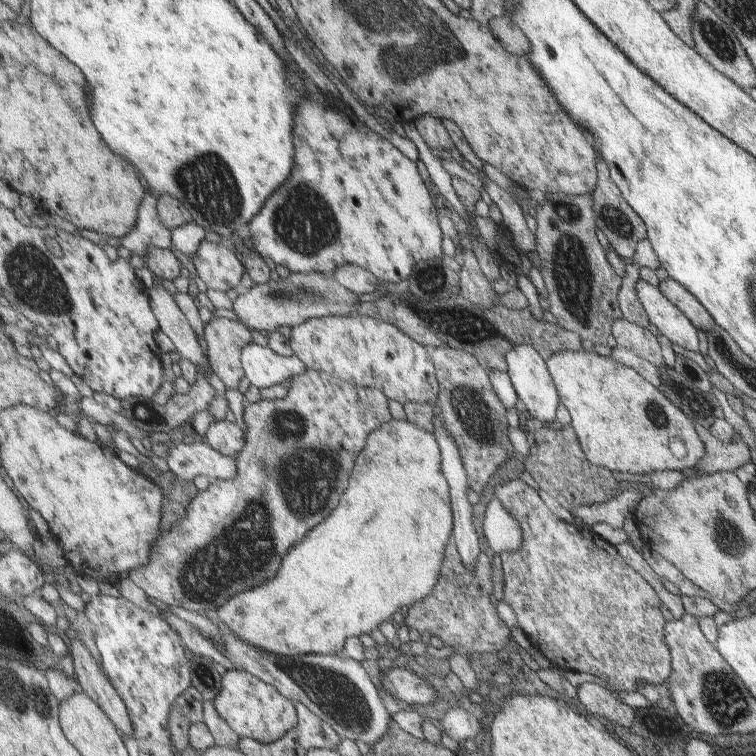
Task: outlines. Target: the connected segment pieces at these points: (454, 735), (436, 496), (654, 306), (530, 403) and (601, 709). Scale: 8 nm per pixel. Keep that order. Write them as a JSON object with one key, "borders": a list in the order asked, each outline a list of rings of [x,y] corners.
{"borders":[[[[459,707],[448,709],[442,718],[437,720],[445,729],[445,734],[455,742],[461,744],[467,738],[475,738],[481,722],[475,716]]],[[[389,420],[384,427],[381,427],[371,434],[366,440],[365,454],[361,454],[361,462],[357,462],[357,470],[353,470],[353,482],[349,482],[349,490],[345,490],[345,498],[341,498],[341,506],[337,506],[337,510],[333,510],[333,514],[329,514],[329,518],[325,522],[321,522],[321,526],[315,526],[313,528],[313,534],[309,534],[309,538],[305,538],[305,542],[299,542],[293,550],[289,550],[289,558],[285,558],[285,566],[281,566],[281,574],[277,574],[275,580],[271,580],[269,584],[265,584],[263,588],[253,588],[253,590],[247,590],[243,594],[237,594],[235,598],[231,598],[231,602],[227,602],[219,612],[214,614],[216,619],[223,621],[227,624],[229,629],[236,633],[241,639],[245,640],[250,645],[254,645],[259,648],[263,648],[266,651],[281,654],[281,656],[297,656],[306,655],[311,653],[312,655],[335,655],[342,654],[342,648],[344,642],[351,637],[358,637],[361,634],[369,634],[372,632],[373,628],[377,628],[378,624],[382,622],[389,621],[391,619],[391,614],[393,612],[399,611],[399,608],[405,608],[414,602],[419,602],[423,597],[427,597],[429,593],[432,592],[432,588],[437,584],[438,579],[441,574],[441,566],[444,562],[444,548],[447,545],[447,538],[449,538],[449,532],[451,532],[451,510],[449,510],[449,488],[447,484],[443,482],[443,476],[441,476],[441,462],[439,462],[440,447],[436,438],[433,438],[429,431],[425,431],[423,427],[413,426],[412,422],[407,421],[395,421]]],[[[639,279],[634,286],[637,298],[653,324],[667,340],[679,348],[698,352],[699,340],[696,328],[685,315],[659,292],[659,289]]],[[[521,343],[511,347],[505,356],[507,365],[507,376],[513,385],[519,400],[520,409],[525,409],[534,420],[539,422],[537,425],[542,424],[542,428],[547,428],[547,424],[555,418],[555,410],[557,410],[557,386],[553,386],[549,378],[550,371],[545,368],[545,362],[541,360],[541,356],[533,350],[530,343]]],[[[583,683],[577,687],[579,702],[595,720],[606,721],[611,726],[625,728],[633,724],[634,710],[622,704],[615,695],[603,686],[595,683]]]]}

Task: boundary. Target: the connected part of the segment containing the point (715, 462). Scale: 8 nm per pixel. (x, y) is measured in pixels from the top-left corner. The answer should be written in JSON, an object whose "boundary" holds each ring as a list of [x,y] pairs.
{"boundary":[[[692,413],[693,429],[703,443],[703,456],[701,460],[693,466],[698,476],[711,476],[717,472],[733,473],[739,466],[751,461],[751,451],[747,450],[747,445],[739,438],[733,438],[728,443],[717,440],[711,436],[708,428],[702,427]]]}

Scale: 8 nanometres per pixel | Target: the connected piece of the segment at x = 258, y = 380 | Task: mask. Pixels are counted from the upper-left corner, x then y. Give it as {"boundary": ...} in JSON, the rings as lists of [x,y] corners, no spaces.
{"boundary":[[[253,343],[244,347],[242,362],[248,380],[258,389],[283,384],[293,376],[285,366],[285,357],[267,346]]]}

